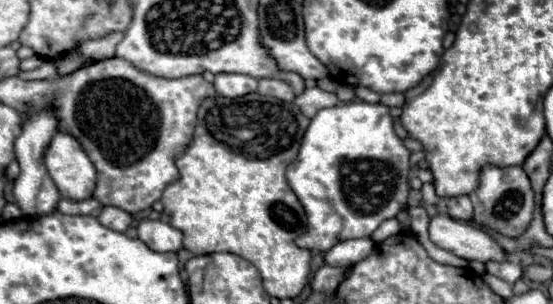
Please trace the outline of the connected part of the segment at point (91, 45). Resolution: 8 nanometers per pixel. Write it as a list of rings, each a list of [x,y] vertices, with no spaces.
[[[115,32],[115,34],[109,34],[105,38],[99,38],[99,40],[89,40],[89,42],[83,42],[79,46],[79,58],[93,58],[95,62],[97,60],[107,60],[107,58],[113,58],[115,56],[115,46],[123,40],[123,34],[121,32]]]

